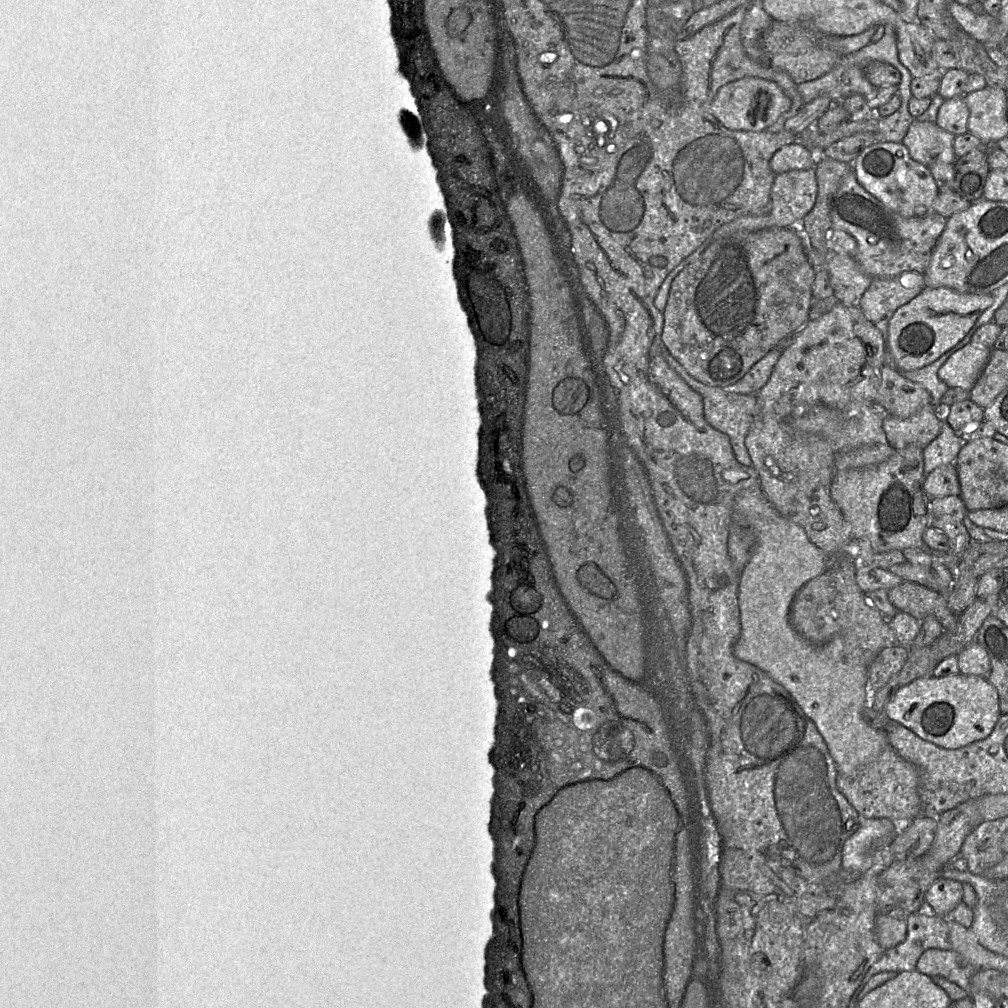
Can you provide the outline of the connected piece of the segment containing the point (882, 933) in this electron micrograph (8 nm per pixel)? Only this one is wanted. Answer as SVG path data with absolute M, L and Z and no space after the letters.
M887 908L881 910L875 920L875 935L879 945L883 949L895 947L899 943L903 942L907 934L907 920L905 917L909 915L900 908Z

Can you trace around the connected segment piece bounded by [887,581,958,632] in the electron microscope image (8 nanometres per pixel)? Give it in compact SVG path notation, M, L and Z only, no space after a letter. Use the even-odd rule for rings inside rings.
M903 581L888 590L887 595L898 612L910 614L920 621L932 616L947 632L953 632L957 627L958 616L949 609L945 596L938 591Z

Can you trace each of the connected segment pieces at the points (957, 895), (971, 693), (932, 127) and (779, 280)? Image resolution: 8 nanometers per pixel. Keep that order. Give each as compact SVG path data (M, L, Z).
M939 877L926 892L926 905L940 916L949 917L952 910L963 901L963 883Z
M958 673L923 677L901 687L886 705L884 715L923 740L954 749L986 738L1001 714L997 692L986 678Z
M915 119L902 143L913 160L929 168L936 163L954 165L958 158L953 151L954 139L954 134L941 129L935 122Z
M761 229L738 233L711 245L672 282L663 311L662 342L686 372L716 387L735 384L782 340L792 337L810 320L816 271L795 229Z

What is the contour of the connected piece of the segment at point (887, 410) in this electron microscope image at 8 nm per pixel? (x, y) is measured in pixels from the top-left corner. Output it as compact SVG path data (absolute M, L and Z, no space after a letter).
M882 366L875 405L885 414L906 419L930 403L931 395L922 385L905 378L897 368Z

